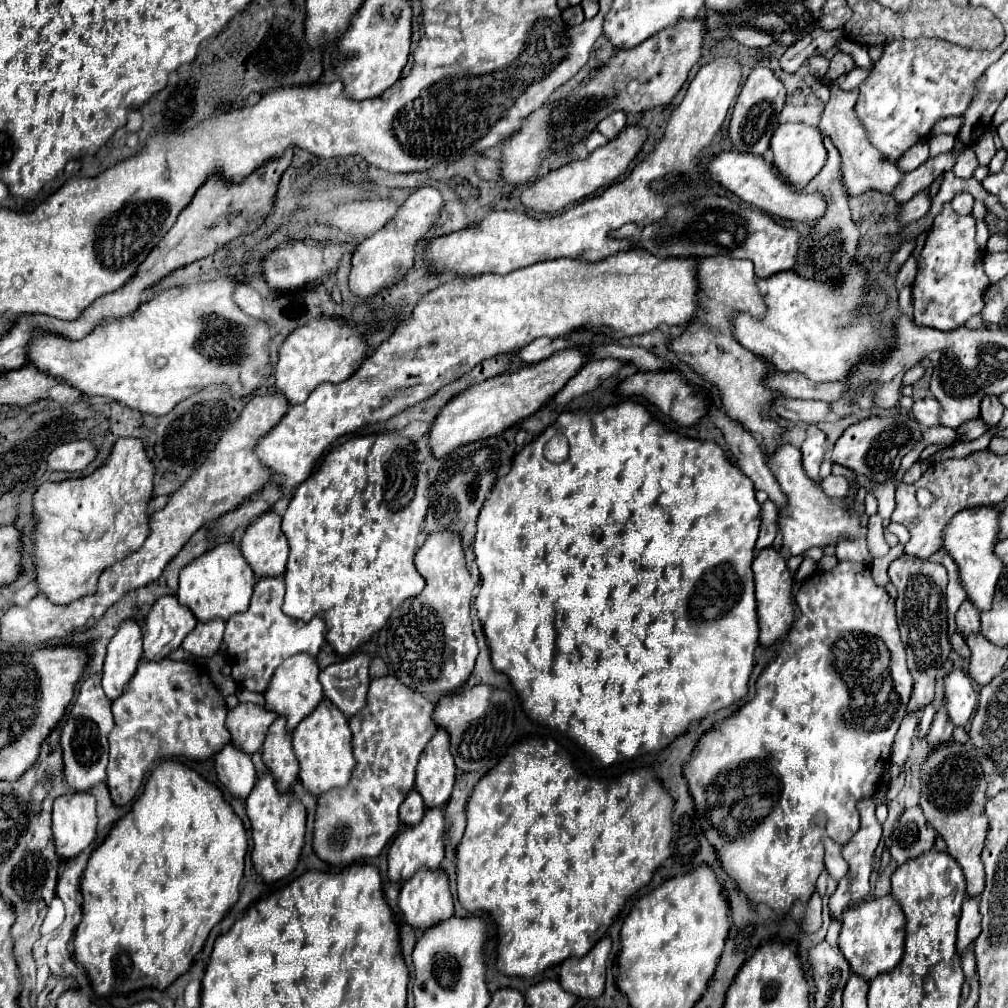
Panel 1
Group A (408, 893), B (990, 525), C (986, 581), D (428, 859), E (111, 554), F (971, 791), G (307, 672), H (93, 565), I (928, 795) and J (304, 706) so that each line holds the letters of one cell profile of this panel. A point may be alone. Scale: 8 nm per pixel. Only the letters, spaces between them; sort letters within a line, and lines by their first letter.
A
B C
D
E H
F I
G J

